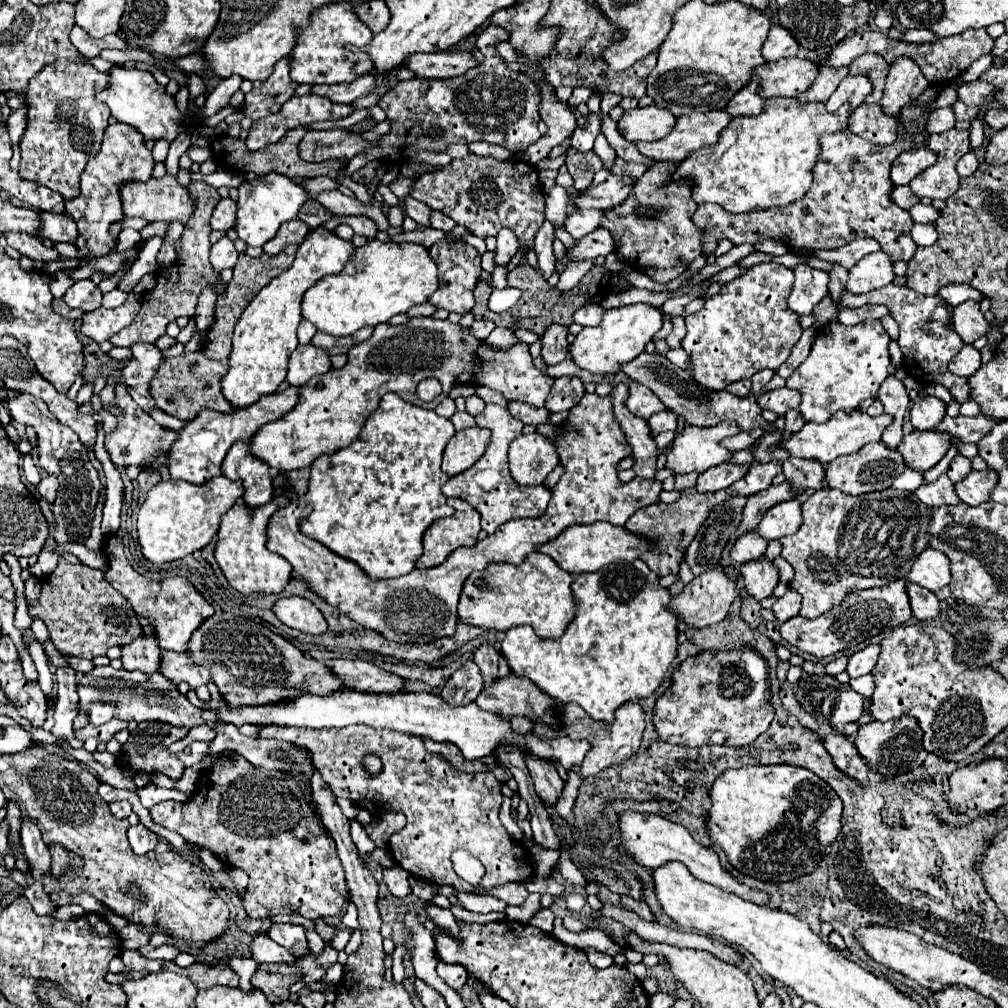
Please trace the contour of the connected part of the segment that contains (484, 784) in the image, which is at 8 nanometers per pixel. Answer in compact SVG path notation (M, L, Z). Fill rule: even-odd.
M260 726L258 732L262 738L276 738L284 742L294 742L298 746L304 746L310 750L314 766L320 770L324 782L332 788L336 796L350 798L354 804L362 808L370 808L370 804L378 810L390 812L404 812L408 818L408 824L392 834L390 850L398 866L412 872L414 876L426 878L428 882L434 882L438 886L452 886L462 892L472 892L474 886L462 880L452 870L452 852L466 850L472 856L476 856L484 868L486 874L480 882L482 888L492 888L498 884L508 882L524 882L532 874L532 860L528 852L516 844L506 828L502 826L498 812L502 806L502 794L500 794L500 782L492 772L476 772L476 774L464 774L456 770L448 760L444 760L440 754L432 754L424 748L424 740L420 736L410 736L402 732L392 730L378 730L378 732L364 732L364 726L346 726L346 728L324 728L324 730L310 730L310 728L288 728L288 726ZM368 754L376 754L382 760L382 772L370 776L370 772L364 768L364 758Z

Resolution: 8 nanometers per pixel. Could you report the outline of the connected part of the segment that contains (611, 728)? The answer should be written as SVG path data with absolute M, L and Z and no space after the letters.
M628 702L622 704L616 710L616 720L612 724L604 724L604 722L596 722L590 716L586 716L586 712L582 708L578 708L576 704L558 704L556 706L556 716L560 726L562 736L568 736L572 740L588 740L592 744L582 768L580 768L580 776L594 776L600 770L624 762L630 756L634 756L640 748L640 740L642 740L642 732L644 732L644 710L640 708L638 702Z

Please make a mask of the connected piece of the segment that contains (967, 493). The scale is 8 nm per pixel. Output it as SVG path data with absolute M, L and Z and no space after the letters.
M986 470L986 472L970 472L962 482L956 484L956 494L960 496L962 502L970 506L980 506L990 500L992 488L996 488L996 472Z

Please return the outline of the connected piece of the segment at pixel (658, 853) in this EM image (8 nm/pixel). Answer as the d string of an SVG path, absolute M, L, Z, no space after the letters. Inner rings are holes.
M626 810L618 816L618 828L620 828L620 848L624 850L626 856L634 858L634 862L638 862L640 866L658 868L660 864L666 864L670 860L678 860L678 862L686 864L688 870L698 880L714 884L726 892L734 892L742 900L754 902L758 906L768 906L768 894L764 890L756 890L756 888L750 888L750 886L744 886L742 882L738 882L730 872L724 870L718 854L712 848L706 848L700 842L696 842L692 838L692 834L682 824L676 824L660 814L642 814L642 812Z

